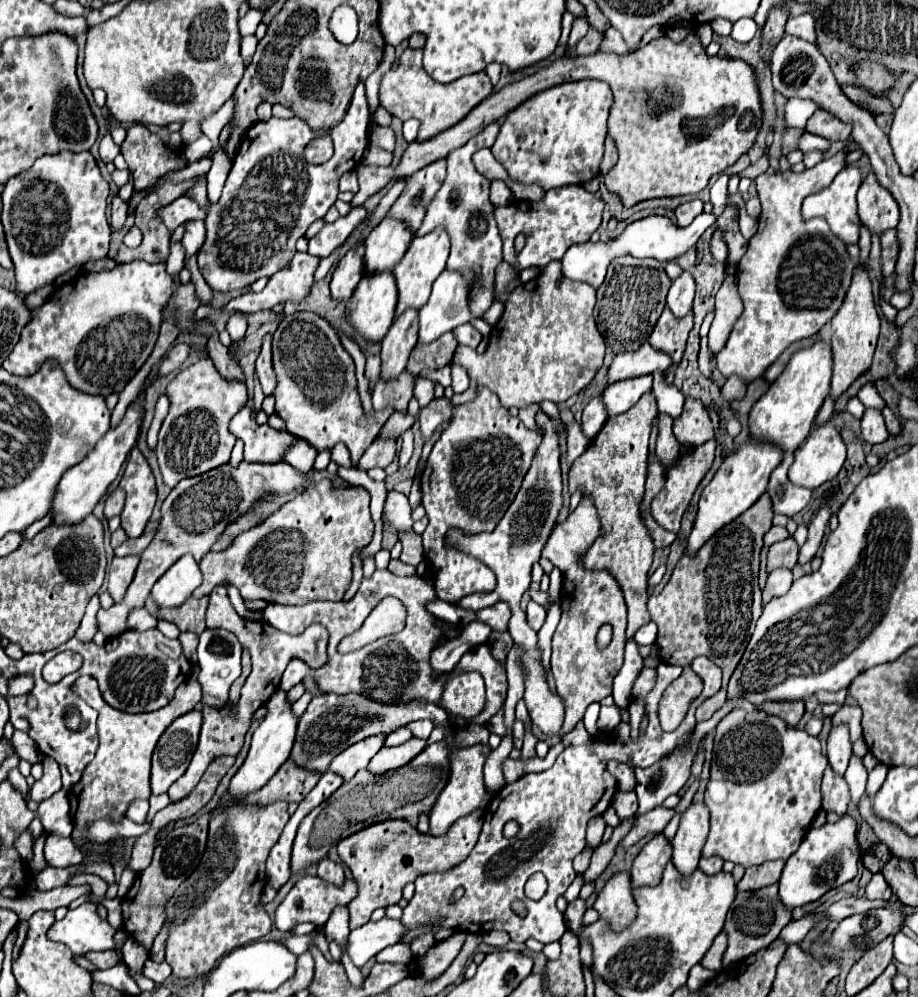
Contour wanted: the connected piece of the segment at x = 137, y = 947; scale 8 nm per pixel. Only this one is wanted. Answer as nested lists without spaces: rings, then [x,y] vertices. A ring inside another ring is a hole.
[[[128,938],[122,948],[123,960],[135,973],[143,974],[143,966],[149,957],[148,951],[132,938]]]

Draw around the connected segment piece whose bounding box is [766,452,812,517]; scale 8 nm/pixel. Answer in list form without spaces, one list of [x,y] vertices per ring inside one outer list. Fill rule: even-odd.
[[[785,452],[782,463],[772,471],[770,481],[768,481],[768,489],[766,493],[770,495],[772,501],[772,511],[776,515],[786,515],[786,517],[794,517],[796,513],[800,513],[808,501],[812,491],[806,487],[796,487],[790,483],[788,471],[790,465],[794,461],[794,454]]]

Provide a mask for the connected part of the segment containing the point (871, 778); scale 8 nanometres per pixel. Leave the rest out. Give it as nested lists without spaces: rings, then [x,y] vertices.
[[[878,763],[870,773],[868,773],[868,787],[866,787],[866,793],[870,793],[870,797],[874,797],[878,793],[878,789],[882,787],[884,779],[886,779],[886,773],[888,773],[888,767]]]

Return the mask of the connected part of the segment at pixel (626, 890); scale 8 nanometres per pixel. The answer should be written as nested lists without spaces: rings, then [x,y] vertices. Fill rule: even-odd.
[[[616,873],[602,893],[598,895],[594,909],[598,911],[600,919],[610,921],[614,931],[624,929],[630,921],[634,921],[636,905],[632,899],[632,885],[630,885],[630,875],[628,873]]]

